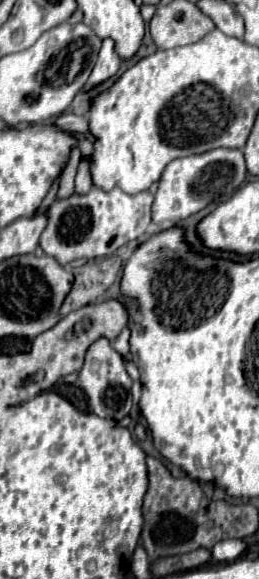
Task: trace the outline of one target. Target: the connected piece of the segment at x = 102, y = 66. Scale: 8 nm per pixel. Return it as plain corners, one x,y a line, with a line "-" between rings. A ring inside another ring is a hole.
103,39
103,47
99,51
99,59
97,59
97,63
93,67
93,73
91,73
85,89
91,89
93,85
103,83
111,75
115,75
117,69
119,69
119,63
121,63
121,57
115,51
115,41
113,39

